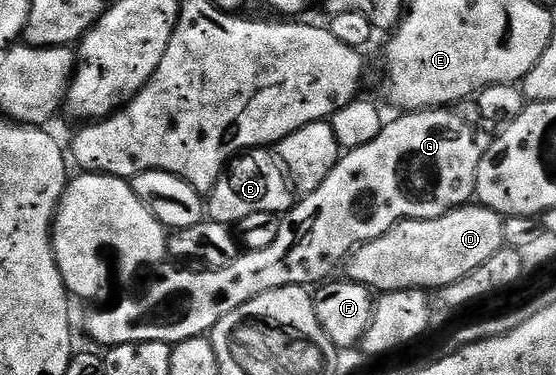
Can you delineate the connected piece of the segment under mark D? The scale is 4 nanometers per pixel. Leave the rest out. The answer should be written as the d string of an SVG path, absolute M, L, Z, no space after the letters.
M480 205L457 207L454 211L443 213L434 219L404 219L396 223L383 237L362 243L343 263L343 271L355 283L372 289L377 293L386 291L416 291L418 289L442 289L459 282L485 261L495 255L496 251L506 246L505 219L499 213Z

